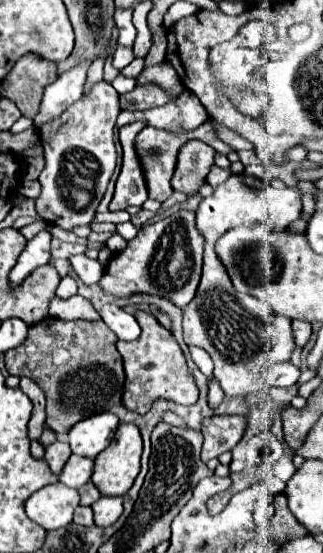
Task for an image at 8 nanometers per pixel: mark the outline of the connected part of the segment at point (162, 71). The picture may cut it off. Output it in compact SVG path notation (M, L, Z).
M165 61L155 67L145 67L141 71L141 75L137 77L137 85L149 85L149 83L157 83L165 91L169 91L171 97L179 97L183 93L183 85L175 75L175 69Z

